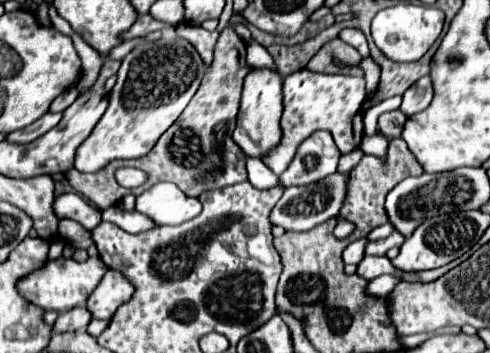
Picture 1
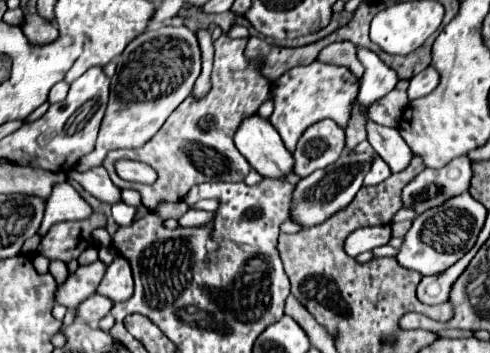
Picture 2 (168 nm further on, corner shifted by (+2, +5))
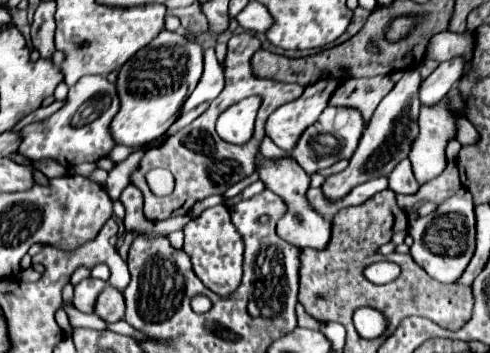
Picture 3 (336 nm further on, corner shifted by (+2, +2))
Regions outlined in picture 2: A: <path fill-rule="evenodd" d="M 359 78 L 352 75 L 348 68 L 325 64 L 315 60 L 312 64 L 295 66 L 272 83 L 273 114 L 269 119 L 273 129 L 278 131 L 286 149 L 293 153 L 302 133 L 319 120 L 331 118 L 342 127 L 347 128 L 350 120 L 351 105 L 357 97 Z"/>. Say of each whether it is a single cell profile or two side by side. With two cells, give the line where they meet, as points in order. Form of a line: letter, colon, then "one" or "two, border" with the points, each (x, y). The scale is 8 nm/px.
A: one

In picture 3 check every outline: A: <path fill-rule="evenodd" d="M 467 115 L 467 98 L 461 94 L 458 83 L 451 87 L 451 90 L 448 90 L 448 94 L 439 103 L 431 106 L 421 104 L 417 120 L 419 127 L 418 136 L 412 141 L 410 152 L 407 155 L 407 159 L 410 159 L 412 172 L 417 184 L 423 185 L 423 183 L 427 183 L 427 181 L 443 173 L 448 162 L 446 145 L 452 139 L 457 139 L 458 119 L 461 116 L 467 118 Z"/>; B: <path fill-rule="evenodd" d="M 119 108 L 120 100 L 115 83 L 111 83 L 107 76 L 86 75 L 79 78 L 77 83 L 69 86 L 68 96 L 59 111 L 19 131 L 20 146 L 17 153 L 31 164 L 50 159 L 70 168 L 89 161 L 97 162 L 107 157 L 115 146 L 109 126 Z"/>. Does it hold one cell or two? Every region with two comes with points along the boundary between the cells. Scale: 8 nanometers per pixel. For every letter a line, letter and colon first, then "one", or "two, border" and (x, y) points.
A: one
B: one

